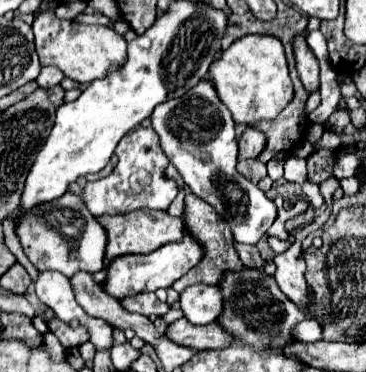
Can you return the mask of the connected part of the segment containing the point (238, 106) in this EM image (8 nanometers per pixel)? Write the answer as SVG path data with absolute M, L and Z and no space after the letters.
M245 35L233 41L231 47L223 51L221 59L211 65L209 77L235 123L253 125L257 121L275 119L293 99L293 83L283 43L271 35Z

